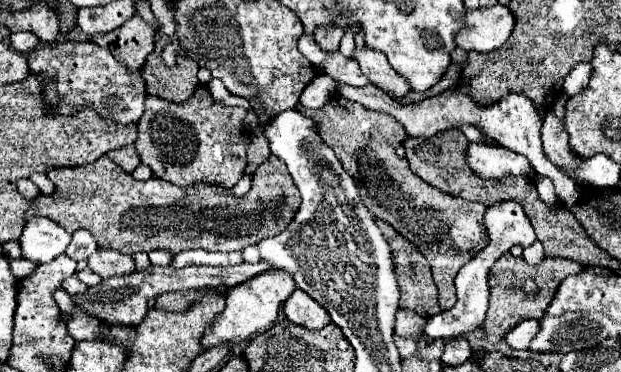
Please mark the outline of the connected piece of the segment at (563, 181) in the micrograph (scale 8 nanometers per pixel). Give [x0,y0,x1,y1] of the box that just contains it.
[336,84,582,206]

